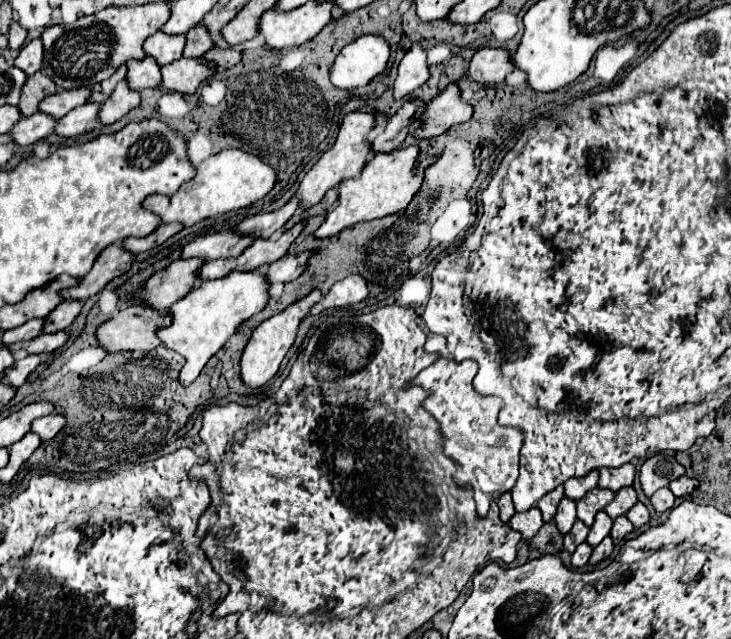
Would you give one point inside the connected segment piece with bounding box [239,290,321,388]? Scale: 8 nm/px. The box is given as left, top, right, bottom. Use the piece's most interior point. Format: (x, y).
(269, 343)

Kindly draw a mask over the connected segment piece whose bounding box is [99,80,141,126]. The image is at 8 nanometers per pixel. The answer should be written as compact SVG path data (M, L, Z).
M123 80L115 86L113 94L101 104L99 110L99 122L101 124L113 124L117 122L121 116L125 116L131 108L139 106L139 92L131 92L131 88L127 88L127 84L123 84Z

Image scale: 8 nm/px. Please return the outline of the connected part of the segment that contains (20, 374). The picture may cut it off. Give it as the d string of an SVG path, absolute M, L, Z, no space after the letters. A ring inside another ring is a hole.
M35 354L35 356L27 356L23 360L15 360L15 364L9 368L9 372L5 372L5 382L19 388L25 384L25 380L29 378L29 374L35 372L37 366L41 366L45 362L43 354Z

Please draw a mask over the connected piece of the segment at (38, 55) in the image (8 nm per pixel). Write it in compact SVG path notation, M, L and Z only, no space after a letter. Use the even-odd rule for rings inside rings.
M31 40L29 44L25 44L21 48L13 66L23 70L27 76L31 76L41 68L41 62L43 62L43 44L41 44L41 40Z

